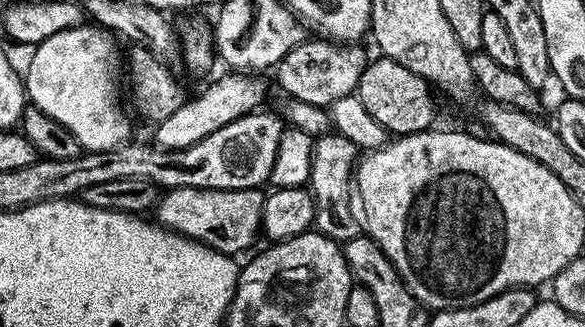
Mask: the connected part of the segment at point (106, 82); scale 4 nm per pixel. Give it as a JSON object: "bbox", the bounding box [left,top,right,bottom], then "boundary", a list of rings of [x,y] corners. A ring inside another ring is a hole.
{"bbox":[25,25,132,152],"boundary":[[[98,25],[53,33],[32,50],[31,64],[25,70],[25,94],[30,106],[67,129],[84,152],[111,151],[132,138],[131,123],[119,104],[119,51],[115,39],[112,32]]]}

